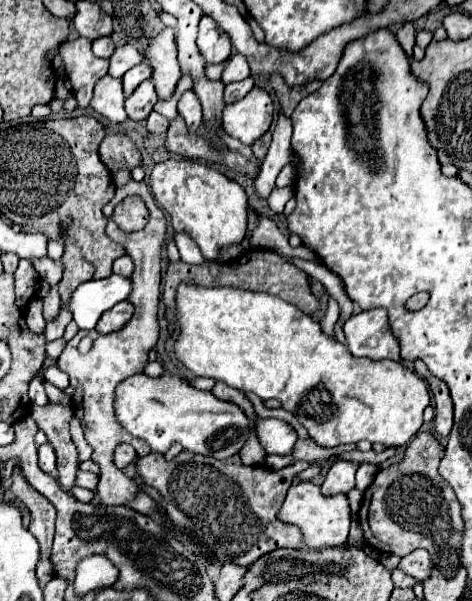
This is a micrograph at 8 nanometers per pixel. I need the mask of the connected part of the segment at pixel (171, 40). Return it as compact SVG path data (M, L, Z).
M171 27L163 29L161 35L149 41L145 55L149 65L153 67L153 83L159 99L171 99L181 79L181 69L177 63L175 31Z

